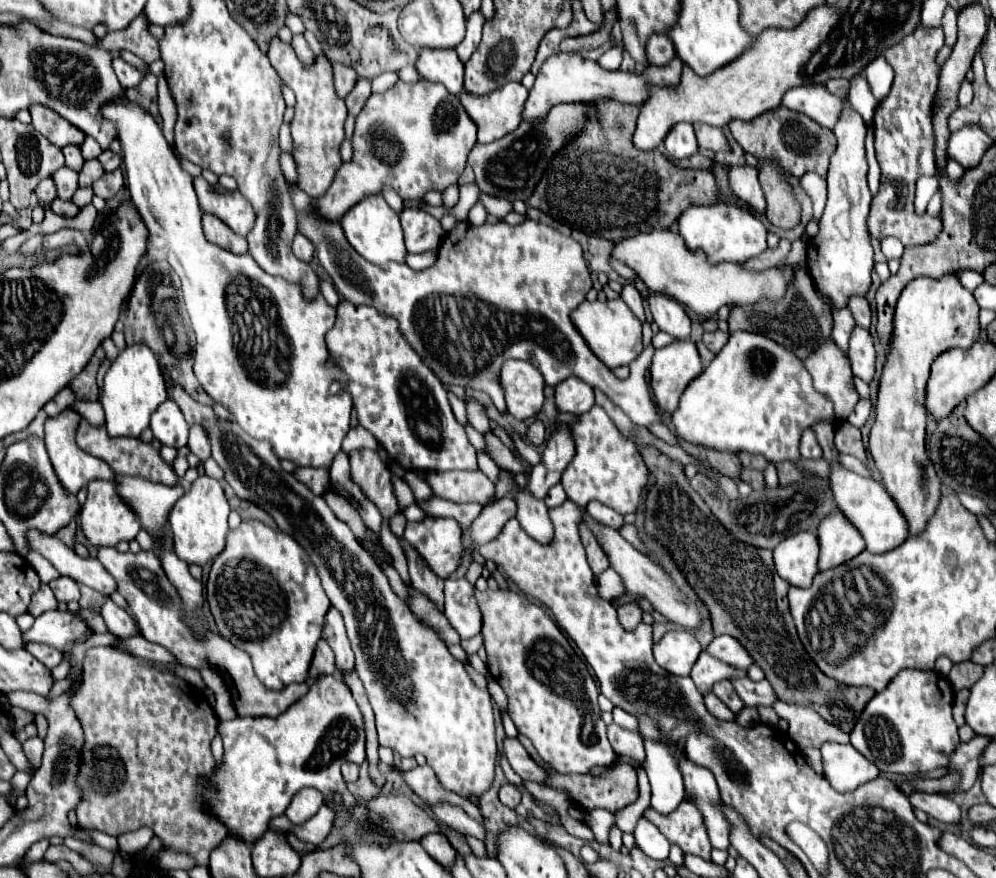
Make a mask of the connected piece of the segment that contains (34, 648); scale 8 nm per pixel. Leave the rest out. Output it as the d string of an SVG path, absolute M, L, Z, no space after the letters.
M40 642L28 644L26 650L28 650L36 660L40 660L42 664L46 664L46 666L50 666L50 668L56 668L56 666L62 662L62 654L60 654L56 648L46 646L46 644L40 644Z

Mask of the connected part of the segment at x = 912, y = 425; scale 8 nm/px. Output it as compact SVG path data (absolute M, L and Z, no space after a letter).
M950 272L941 279L916 278L898 298L894 312L894 338L886 356L880 380L876 422L870 430L870 456L882 474L886 492L898 504L908 522L910 536L918 536L934 516L940 502L940 478L926 454L926 408L924 390L930 364L946 350L970 348L980 336L980 306L974 294L960 284L958 274Z

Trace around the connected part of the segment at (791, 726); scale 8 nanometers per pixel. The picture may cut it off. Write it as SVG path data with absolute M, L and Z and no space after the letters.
M776 702L774 704L776 714L788 722L788 736L796 742L800 748L820 748L824 742L838 742L838 744L848 744L848 734L838 730L836 726L830 726L826 720L822 720L814 710L796 706L796 704L786 704L786 702Z

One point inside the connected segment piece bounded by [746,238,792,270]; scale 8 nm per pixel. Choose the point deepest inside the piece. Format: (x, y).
(769, 257)

